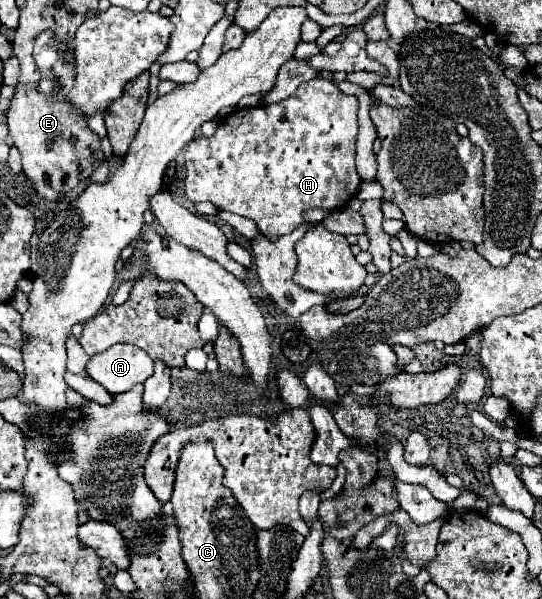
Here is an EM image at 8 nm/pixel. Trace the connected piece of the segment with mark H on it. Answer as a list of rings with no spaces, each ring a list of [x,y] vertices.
[[[311,79],[285,101],[237,109],[219,121],[213,137],[197,137],[185,151],[185,193],[197,201],[209,201],[221,211],[229,211],[255,221],[259,231],[277,241],[305,223],[305,211],[335,211],[349,205],[357,195],[361,179],[355,171],[357,141],[357,97],[345,95],[333,81]]]

